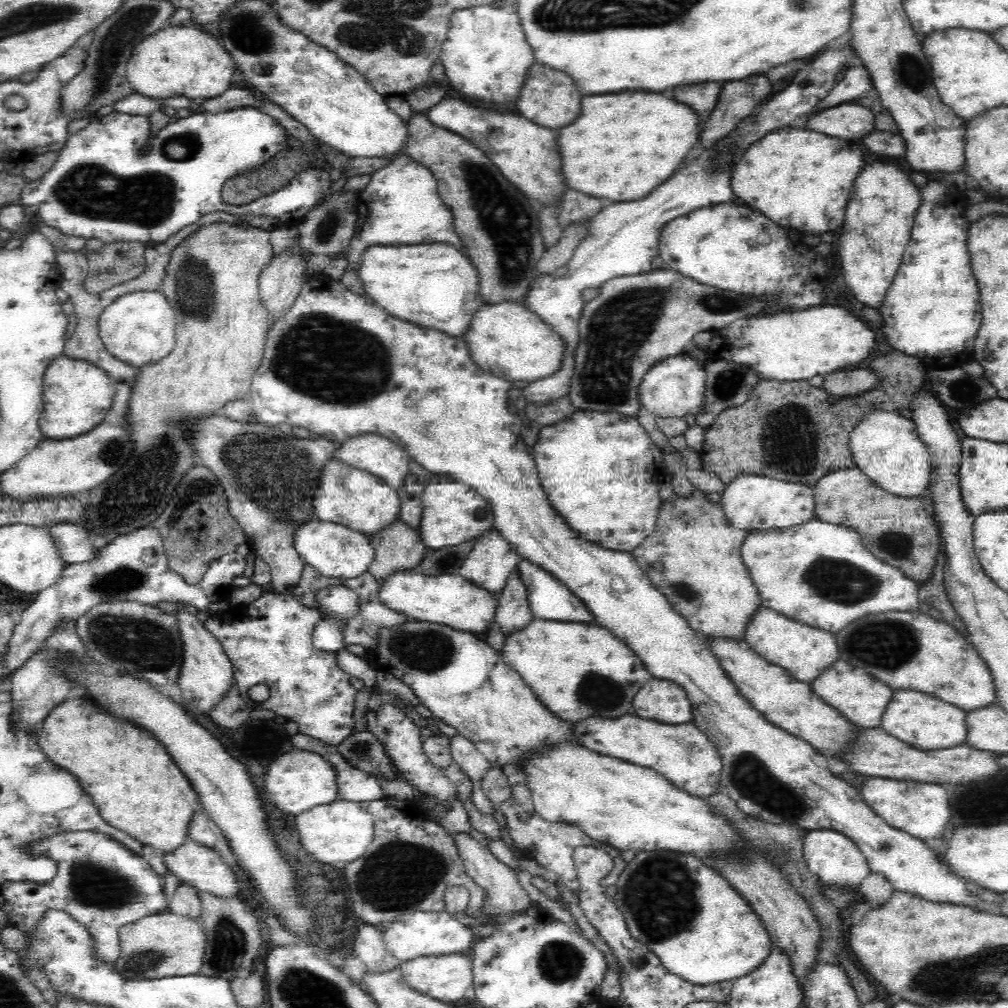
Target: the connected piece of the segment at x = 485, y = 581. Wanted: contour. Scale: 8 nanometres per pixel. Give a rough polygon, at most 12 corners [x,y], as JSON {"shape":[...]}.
{"shape":[[495,529],[478,536],[458,573],[498,596],[518,555]]}

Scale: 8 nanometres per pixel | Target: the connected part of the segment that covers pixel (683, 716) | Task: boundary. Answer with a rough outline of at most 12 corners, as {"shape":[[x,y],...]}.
{"shape":[[654,677],[634,695],[640,718],[667,725],[693,720],[675,682]]}

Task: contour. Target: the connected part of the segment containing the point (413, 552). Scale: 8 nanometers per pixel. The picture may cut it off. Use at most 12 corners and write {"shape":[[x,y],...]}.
{"shape":[[399,517],[367,535],[377,579],[418,568],[418,529]]}

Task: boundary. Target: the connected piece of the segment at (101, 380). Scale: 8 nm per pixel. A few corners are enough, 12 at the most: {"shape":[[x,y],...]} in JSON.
{"shape":[[64,353],[43,376],[39,427],[74,438],[111,410],[105,370]]}

